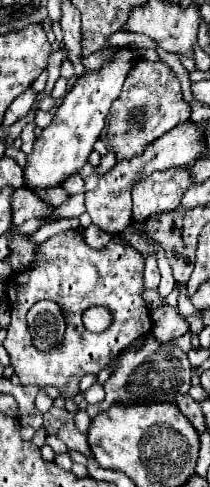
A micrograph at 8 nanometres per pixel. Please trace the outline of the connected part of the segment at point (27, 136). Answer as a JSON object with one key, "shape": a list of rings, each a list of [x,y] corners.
{"shape":[[[29,123],[29,125],[23,127],[21,141],[23,141],[21,149],[23,149],[25,153],[31,153],[31,151],[33,151],[33,143],[35,143],[35,123]]]}

